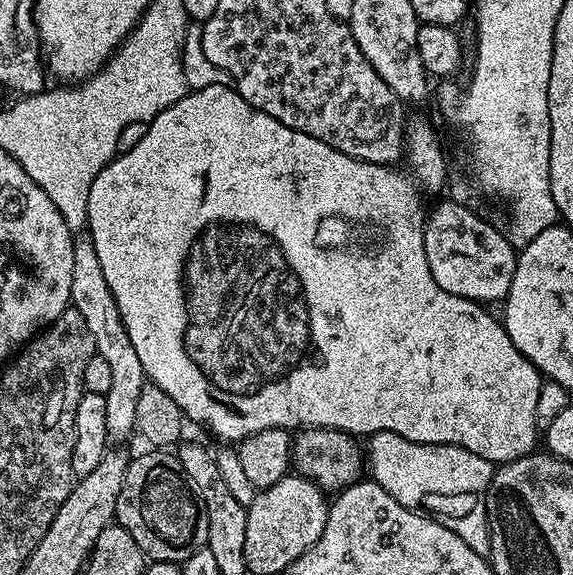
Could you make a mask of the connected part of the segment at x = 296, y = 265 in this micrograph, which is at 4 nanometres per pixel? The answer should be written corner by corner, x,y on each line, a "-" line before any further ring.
222,83
221,85
209,85
200,91
188,90
181,101
169,105
157,117
146,124
143,136
122,153
116,154
101,173
93,181
93,189
89,189
89,213
87,214
86,230
93,249
97,249
97,258
101,260
101,269
105,273
105,281
109,281
109,289
113,293
113,301
117,301
117,309
121,313
121,321
125,325
125,333
129,333
129,341
133,341
133,349
137,349
137,358
141,360
144,376
150,382
156,383
183,411
188,420
196,419
204,423
215,435
220,435
223,441
242,441
259,431
268,431
274,427
284,429
306,429
309,427
324,427
334,431
344,431
347,435
356,437
370,437
379,431
397,433
409,441
418,443
451,443
454,447
469,449
469,453
477,453
477,457
485,457
492,465
511,463
514,459
520,459
532,454
535,447
535,410
539,407
539,382
541,376
539,370
519,352
517,345
509,341
509,333
503,328
502,322
490,315
490,310
484,309
474,299
457,297
453,293
445,293
437,281
433,281
433,273
429,269
429,257
425,257
425,237
423,236
423,224
425,222
425,207
423,211
423,199
419,196
419,187
395,165
381,163
367,163
363,159
354,159
329,145
325,141
317,141
317,137
309,137
300,131
294,131
289,125
281,125
269,113
261,113
245,97
241,97
235,91
234,86

